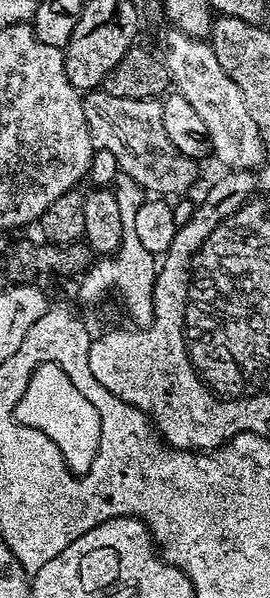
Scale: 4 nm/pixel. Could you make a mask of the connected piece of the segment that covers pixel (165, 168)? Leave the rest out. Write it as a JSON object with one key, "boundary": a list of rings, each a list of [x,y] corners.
{"boundary":[[[103,91],[85,92],[83,98],[86,123],[92,136],[93,146],[110,151],[110,155],[114,155],[119,172],[130,176],[134,182],[152,195],[187,194],[184,192],[196,181],[197,162],[193,158],[182,155],[182,151],[178,151],[178,147],[174,147],[174,143],[170,143],[170,139],[162,127],[162,104],[159,100],[126,99]]]}

